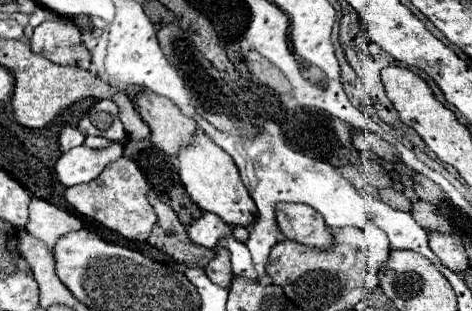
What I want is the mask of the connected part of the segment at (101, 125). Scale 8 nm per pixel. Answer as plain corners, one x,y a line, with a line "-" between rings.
98,101
92,105
80,119
78,129
84,135
100,135
110,141
122,141
126,137
120,111
114,101

